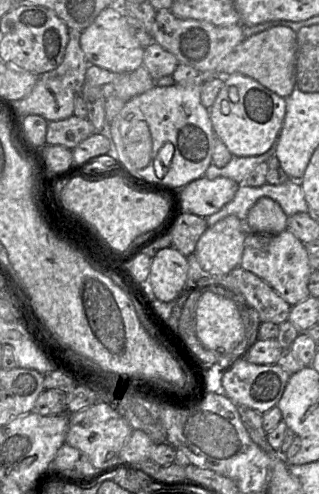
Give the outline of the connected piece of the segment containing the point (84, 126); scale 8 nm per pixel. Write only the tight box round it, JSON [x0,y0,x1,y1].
[46,115,94,149]

